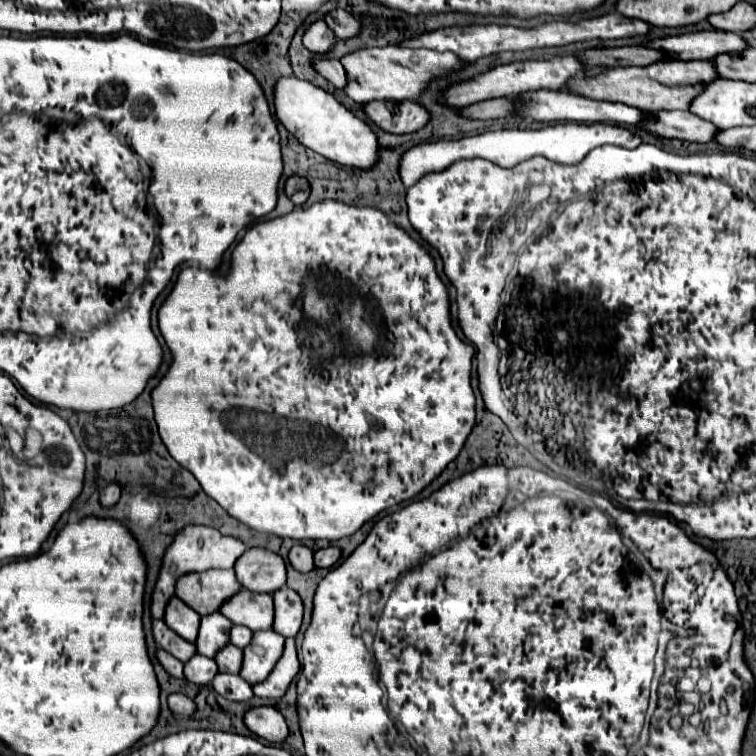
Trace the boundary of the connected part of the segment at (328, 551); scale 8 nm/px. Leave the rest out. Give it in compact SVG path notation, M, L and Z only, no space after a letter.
M328 546L328 548L322 548L322 550L316 550L314 552L314 560L316 560L316 568L330 568L338 562L342 550L338 546Z

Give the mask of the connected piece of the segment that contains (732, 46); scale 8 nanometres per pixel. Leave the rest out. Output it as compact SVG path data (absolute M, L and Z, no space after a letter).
M696 32L684 36L668 36L648 42L656 50L672 54L676 60L712 60L720 54L738 54L748 48L746 40L734 32Z

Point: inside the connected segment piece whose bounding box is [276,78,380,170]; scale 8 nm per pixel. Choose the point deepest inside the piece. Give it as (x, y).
(316, 118)

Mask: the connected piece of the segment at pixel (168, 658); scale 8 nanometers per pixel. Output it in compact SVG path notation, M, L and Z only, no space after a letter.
M158 650L158 658L160 658L160 664L164 666L164 670L166 670L170 676L174 676L174 678L184 678L184 664L182 664L178 658L174 658L172 654L168 654L168 652L164 652L164 650Z

